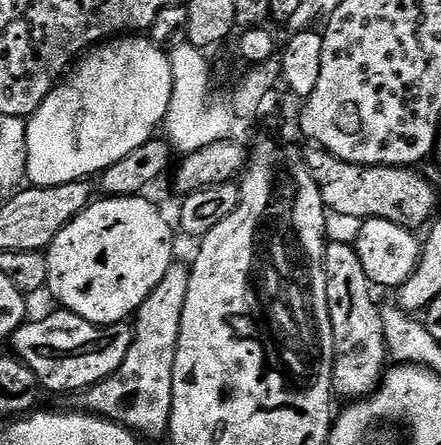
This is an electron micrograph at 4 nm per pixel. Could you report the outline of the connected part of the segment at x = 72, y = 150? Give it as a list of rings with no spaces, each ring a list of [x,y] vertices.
[[[122,34],[117,38],[107,39],[105,42],[89,49],[73,65],[72,71],[61,82],[54,85],[54,88],[48,94],[48,98],[44,98],[44,102],[37,108],[33,116],[29,117],[26,125],[27,130],[27,170],[25,179],[29,181],[33,187],[47,188],[48,186],[60,186],[64,182],[72,182],[73,180],[84,180],[94,178],[101,174],[105,168],[110,168],[116,162],[120,162],[120,158],[124,158],[128,154],[132,154],[132,150],[136,150],[140,146],[144,146],[147,142],[155,139],[154,132],[163,127],[166,115],[168,114],[168,102],[172,98],[172,66],[170,65],[169,55],[161,48],[157,48],[153,42],[142,34]]]

